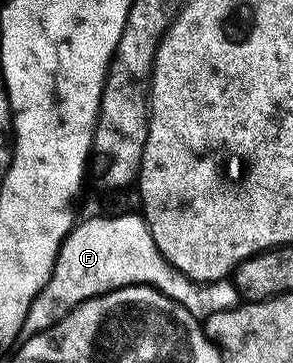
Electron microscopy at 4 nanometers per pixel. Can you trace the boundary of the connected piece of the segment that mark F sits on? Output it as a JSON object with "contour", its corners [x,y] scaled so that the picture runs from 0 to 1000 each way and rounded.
{"contour":[[[485,590],[341,592],[341,603],[259,612],[215,658],[154,796],[140,796],[113,840],[99,840],[78,898],[82,926],[102,928],[167,906],[294,824],[464,785],[532,791],[553,813],[604,829],[659,876],[683,884],[703,884],[727,862],[816,843],[823,815],[785,766],[724,780],[662,780],[642,758],[584,733],[580,719],[536,686],[522,642],[509,642]]]}

